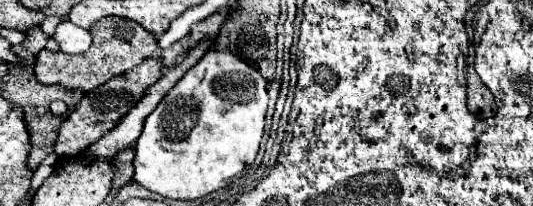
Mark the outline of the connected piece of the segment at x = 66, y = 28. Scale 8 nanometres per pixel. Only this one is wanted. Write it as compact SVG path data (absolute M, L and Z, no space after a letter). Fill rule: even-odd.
M66 18L60 22L60 26L56 28L52 38L58 42L60 50L66 52L66 54L82 54L92 44L90 32L80 28L80 26L76 26L76 24L72 24Z

